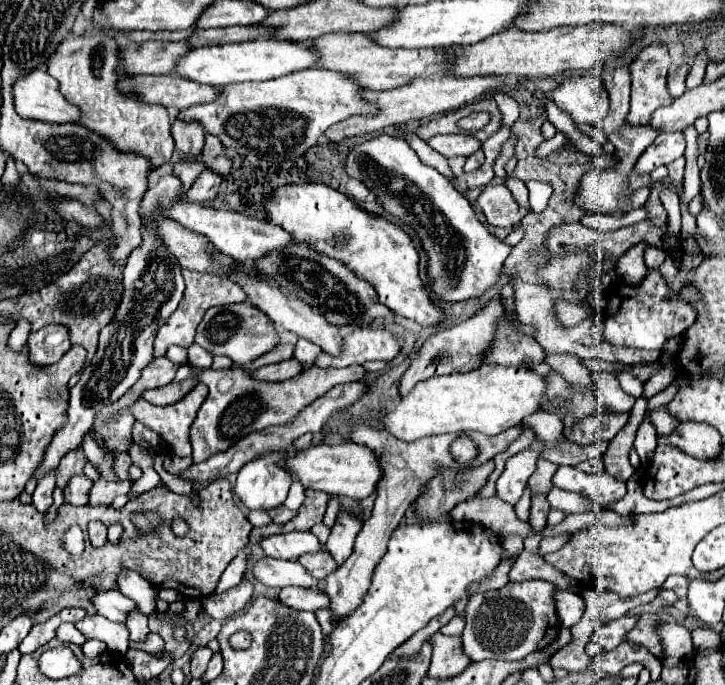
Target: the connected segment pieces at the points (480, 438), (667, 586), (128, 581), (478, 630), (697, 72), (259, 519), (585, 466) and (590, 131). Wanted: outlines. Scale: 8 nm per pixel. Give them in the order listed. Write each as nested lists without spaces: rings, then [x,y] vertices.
[[[514,426],[514,428],[510,428],[510,430],[502,432],[502,434],[496,434],[496,436],[484,436],[480,432],[468,434],[468,436],[472,436],[474,444],[478,446],[480,462],[486,462],[488,458],[494,458],[496,454],[506,450],[520,434],[522,434],[522,426]]]
[[[670,576],[664,582],[662,590],[674,590],[678,596],[684,598],[686,596],[686,590],[688,590],[688,578],[684,578],[684,576]]]
[[[122,572],[118,576],[120,582],[120,592],[124,592],[128,598],[134,598],[140,612],[150,616],[152,612],[156,612],[156,596],[158,596],[158,588],[152,588],[140,574],[136,572]]]
[[[546,580],[508,582],[500,590],[474,594],[466,606],[466,628],[462,632],[464,652],[472,662],[498,658],[498,660],[522,660],[524,656],[544,648],[552,642],[552,636],[560,630],[556,616],[556,586]]]
[[[700,52],[700,54],[696,56],[696,60],[692,62],[690,74],[688,74],[688,78],[686,78],[686,88],[688,88],[688,90],[692,90],[692,88],[696,88],[696,86],[702,84],[704,72],[706,72],[706,64],[708,64],[708,54],[706,54],[706,52]]]
[[[250,512],[250,514],[248,514],[248,520],[250,520],[250,524],[252,524],[254,528],[262,528],[262,526],[272,524],[268,512]]]
[[[602,457],[594,458],[594,460],[586,460],[582,464],[576,466],[578,470],[584,470],[584,472],[604,472],[604,462]]]
[[[575,124],[575,126],[579,131],[588,135],[592,140],[598,142],[601,146],[608,142],[605,133],[598,127],[578,124]]]

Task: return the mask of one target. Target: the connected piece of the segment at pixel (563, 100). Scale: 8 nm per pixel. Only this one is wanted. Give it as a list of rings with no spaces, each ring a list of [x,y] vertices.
[[[568,76],[552,98],[578,124],[598,124],[608,112],[608,92],[598,76]]]

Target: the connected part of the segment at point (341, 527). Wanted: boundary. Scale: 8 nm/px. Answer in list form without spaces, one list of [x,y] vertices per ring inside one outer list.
[[[340,510],[338,520],[332,528],[332,534],[326,542],[326,552],[334,558],[336,564],[344,564],[344,560],[352,554],[352,546],[360,528],[362,528],[362,522],[352,520],[352,516],[344,516],[344,510]]]

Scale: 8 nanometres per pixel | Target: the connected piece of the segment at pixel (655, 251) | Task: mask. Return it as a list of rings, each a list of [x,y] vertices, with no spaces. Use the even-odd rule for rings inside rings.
[[[646,248],[644,252],[644,262],[648,264],[648,268],[658,268],[666,258],[666,252],[660,248]]]

